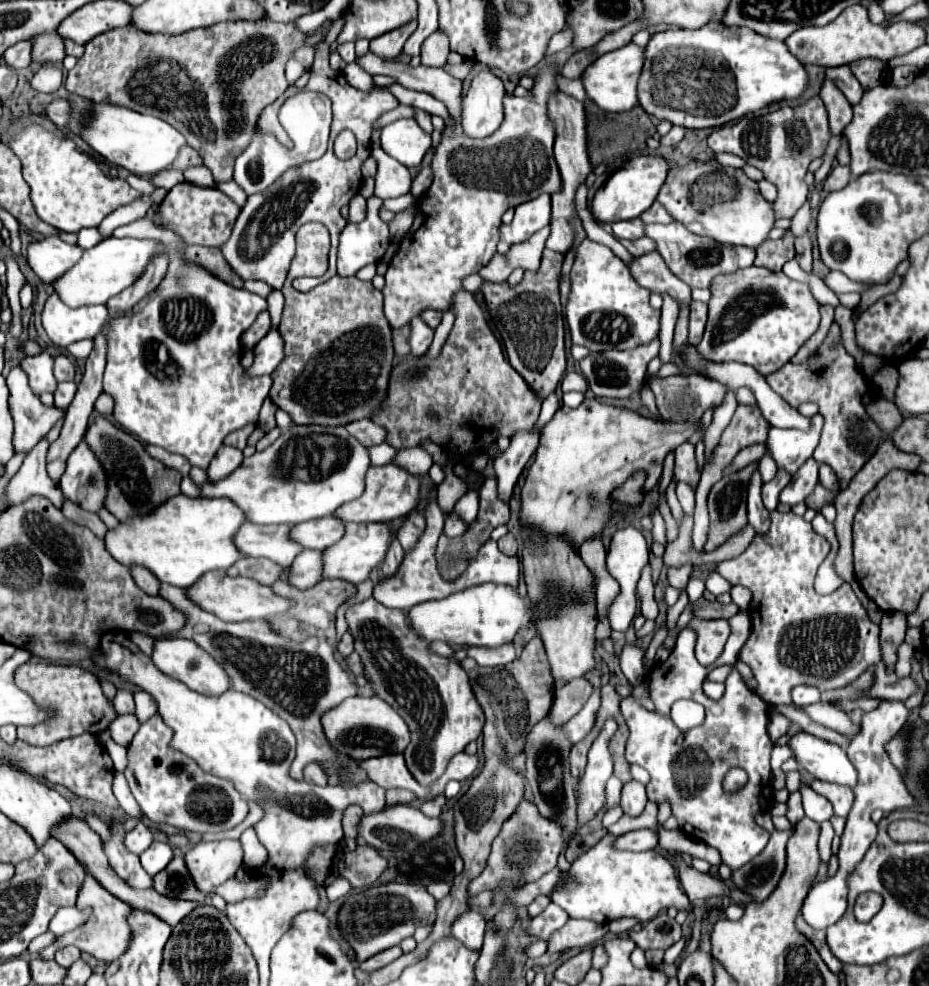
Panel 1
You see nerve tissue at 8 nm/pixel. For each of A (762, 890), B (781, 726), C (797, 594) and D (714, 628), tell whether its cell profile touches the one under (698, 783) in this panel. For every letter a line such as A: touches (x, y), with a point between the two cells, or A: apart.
A: touches (756, 855)
B: touches (767, 730)
C: touches (749, 634)
D: touches (696, 641)

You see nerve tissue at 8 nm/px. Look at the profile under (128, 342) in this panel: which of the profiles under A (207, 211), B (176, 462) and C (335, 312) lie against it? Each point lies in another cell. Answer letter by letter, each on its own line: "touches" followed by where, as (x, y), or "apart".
A: touches (171, 231)
B: touches (170, 452)
C: touches (271, 385)

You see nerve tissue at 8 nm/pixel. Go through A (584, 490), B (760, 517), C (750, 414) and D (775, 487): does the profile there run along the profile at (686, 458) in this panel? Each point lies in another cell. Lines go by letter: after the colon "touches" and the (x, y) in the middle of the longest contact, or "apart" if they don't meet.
A: touches (682, 443)
B: apart
C: touches (699, 479)
D: apart

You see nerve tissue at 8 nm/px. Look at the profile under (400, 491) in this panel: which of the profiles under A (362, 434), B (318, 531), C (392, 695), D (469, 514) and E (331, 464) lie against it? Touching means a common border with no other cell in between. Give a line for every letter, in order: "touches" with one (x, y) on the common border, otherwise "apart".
A: apart
B: touches (340, 518)
C: apart
D: apart
E: touches (360, 495)

